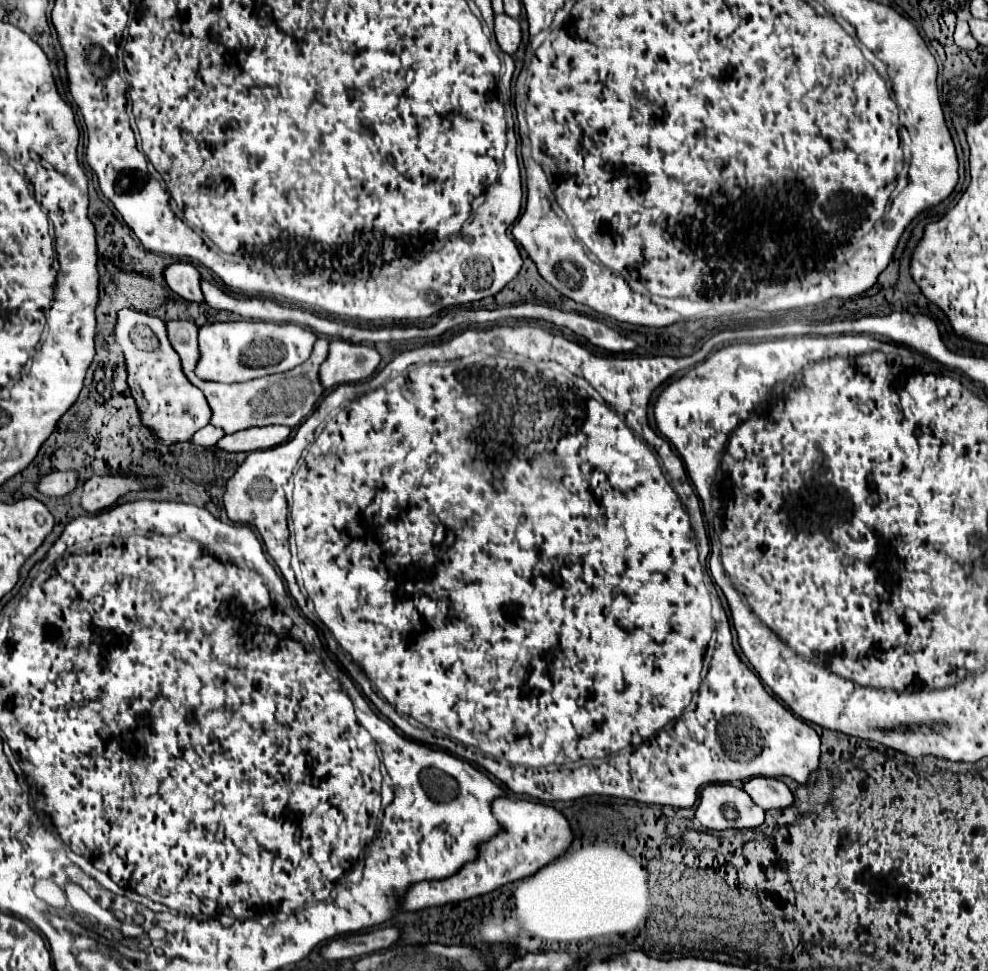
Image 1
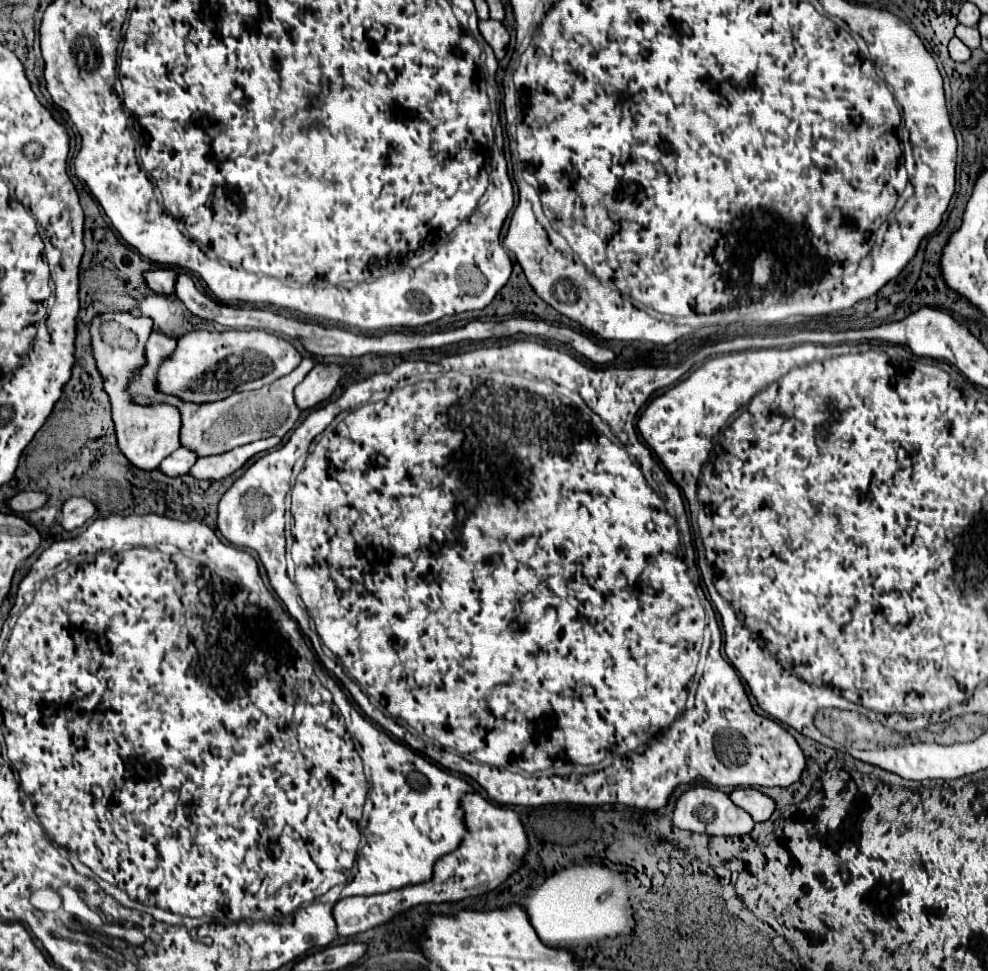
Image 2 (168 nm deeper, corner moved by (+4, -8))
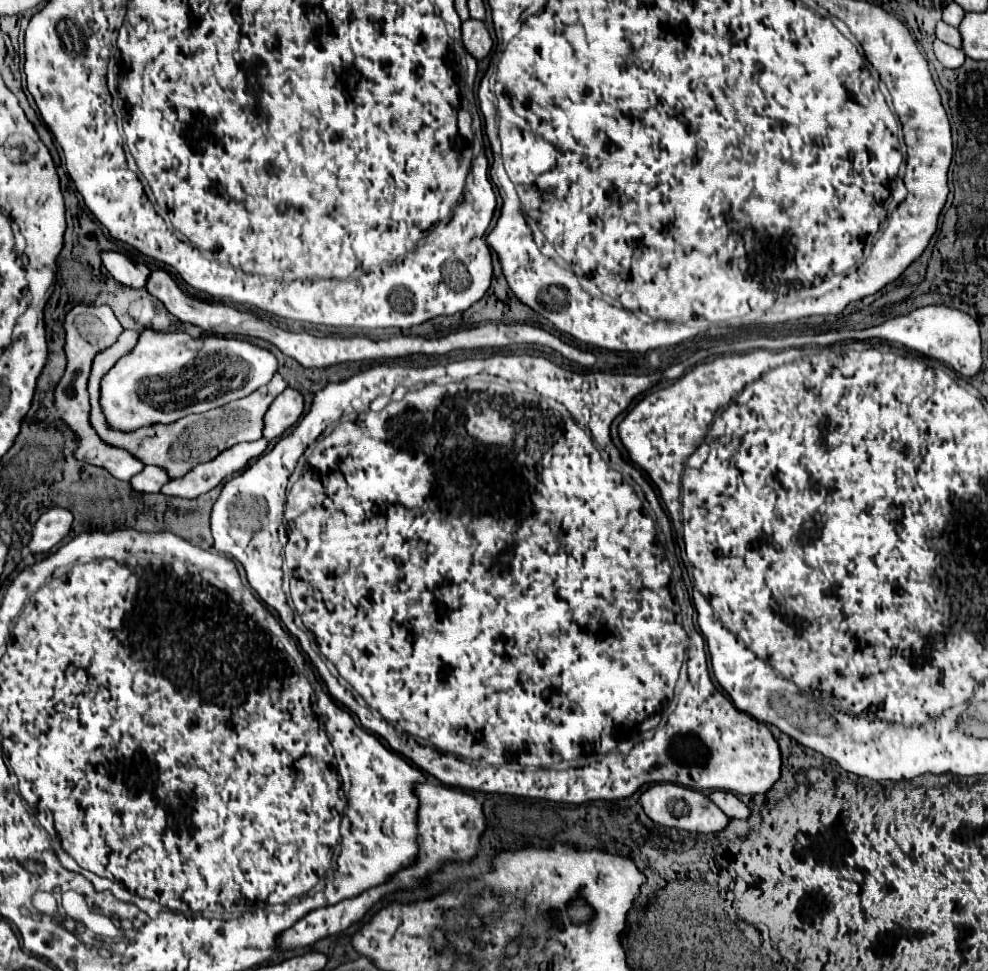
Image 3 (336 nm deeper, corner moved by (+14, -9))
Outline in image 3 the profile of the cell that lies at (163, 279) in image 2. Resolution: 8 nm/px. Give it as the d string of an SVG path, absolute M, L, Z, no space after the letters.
M103 252L103 266L111 272L111 276L129 286L129 288L145 288L145 282L149 282L151 270L145 264L133 262L131 258L119 254L119 252Z

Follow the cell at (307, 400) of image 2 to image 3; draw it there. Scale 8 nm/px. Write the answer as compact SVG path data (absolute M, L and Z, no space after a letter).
M291 386L285 388L265 414L265 438L273 440L281 436L289 426L293 426L303 414L303 406L303 394Z

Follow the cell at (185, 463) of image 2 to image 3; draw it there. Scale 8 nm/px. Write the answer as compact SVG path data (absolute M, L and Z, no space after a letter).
M145 466L137 476L131 478L131 486L137 492L159 492L169 480L171 478L165 474L165 470L161 470L161 466Z

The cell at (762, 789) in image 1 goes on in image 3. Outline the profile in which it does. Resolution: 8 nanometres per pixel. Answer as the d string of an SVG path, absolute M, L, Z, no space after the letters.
M715 790L709 794L709 798L729 816L729 818L741 818L747 820L751 816L751 810L747 804L743 804L733 792L725 792L725 790Z

